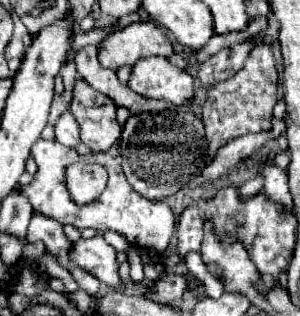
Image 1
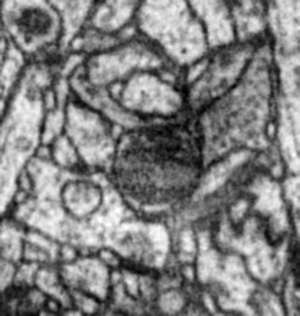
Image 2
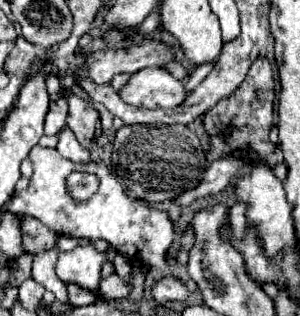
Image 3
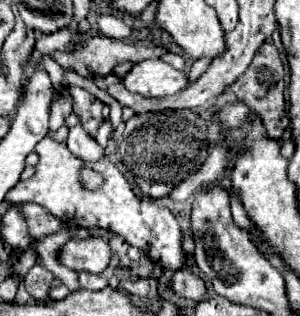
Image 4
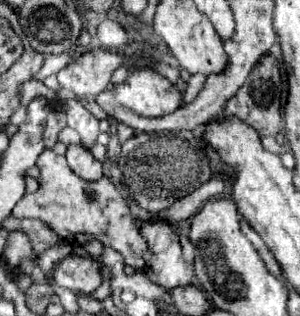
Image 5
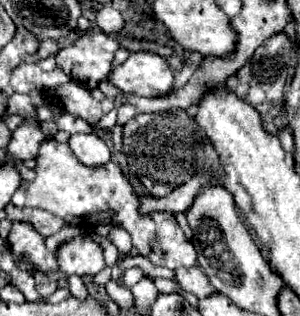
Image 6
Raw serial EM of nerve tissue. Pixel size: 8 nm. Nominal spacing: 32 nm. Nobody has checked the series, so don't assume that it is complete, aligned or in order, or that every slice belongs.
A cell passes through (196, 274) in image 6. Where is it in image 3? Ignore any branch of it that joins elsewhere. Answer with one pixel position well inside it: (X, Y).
(168, 289)

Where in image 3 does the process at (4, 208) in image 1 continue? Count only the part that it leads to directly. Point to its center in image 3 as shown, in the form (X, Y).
(8, 235)

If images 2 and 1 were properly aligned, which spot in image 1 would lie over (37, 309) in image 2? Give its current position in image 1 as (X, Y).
(41, 290)

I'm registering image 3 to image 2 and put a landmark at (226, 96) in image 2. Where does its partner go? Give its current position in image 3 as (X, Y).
(230, 95)

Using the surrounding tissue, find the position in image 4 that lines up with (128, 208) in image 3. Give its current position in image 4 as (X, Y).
(135, 204)

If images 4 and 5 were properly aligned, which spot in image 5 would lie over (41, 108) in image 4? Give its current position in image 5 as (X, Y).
(37, 123)

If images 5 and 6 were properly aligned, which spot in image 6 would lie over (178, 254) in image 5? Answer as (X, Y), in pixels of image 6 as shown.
(179, 238)

